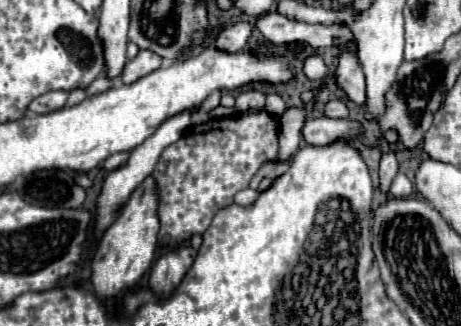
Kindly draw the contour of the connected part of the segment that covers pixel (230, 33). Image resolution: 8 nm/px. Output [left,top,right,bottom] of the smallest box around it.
[216,22,254,50]

